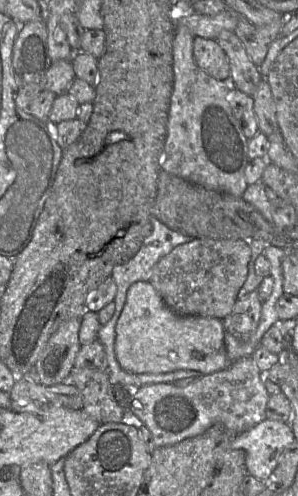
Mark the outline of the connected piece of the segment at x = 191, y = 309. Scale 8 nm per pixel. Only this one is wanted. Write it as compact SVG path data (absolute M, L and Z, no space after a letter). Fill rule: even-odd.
M194 238L175 247L156 263L149 283L176 314L223 320L238 299L248 275L250 260L251 248L242 239Z

